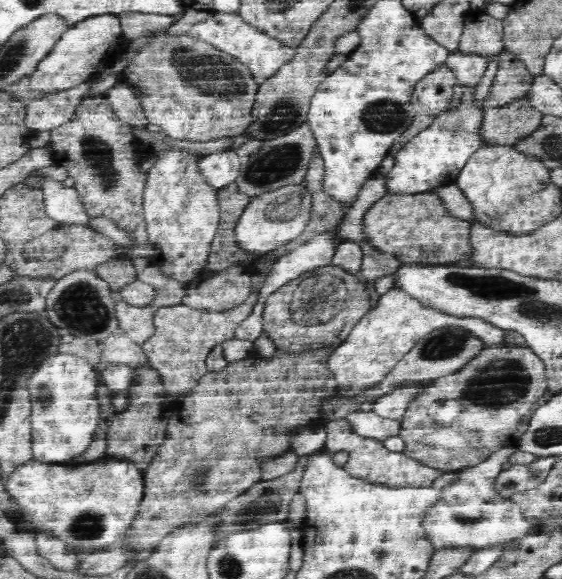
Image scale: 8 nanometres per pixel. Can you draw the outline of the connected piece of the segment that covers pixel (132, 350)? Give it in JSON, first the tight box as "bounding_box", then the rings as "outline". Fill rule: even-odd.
{"bounding_box":[100,334,152,368],"outline":[[[126,334],[109,336],[100,343],[103,358],[113,365],[131,365],[152,368],[142,345],[133,342]]]}

